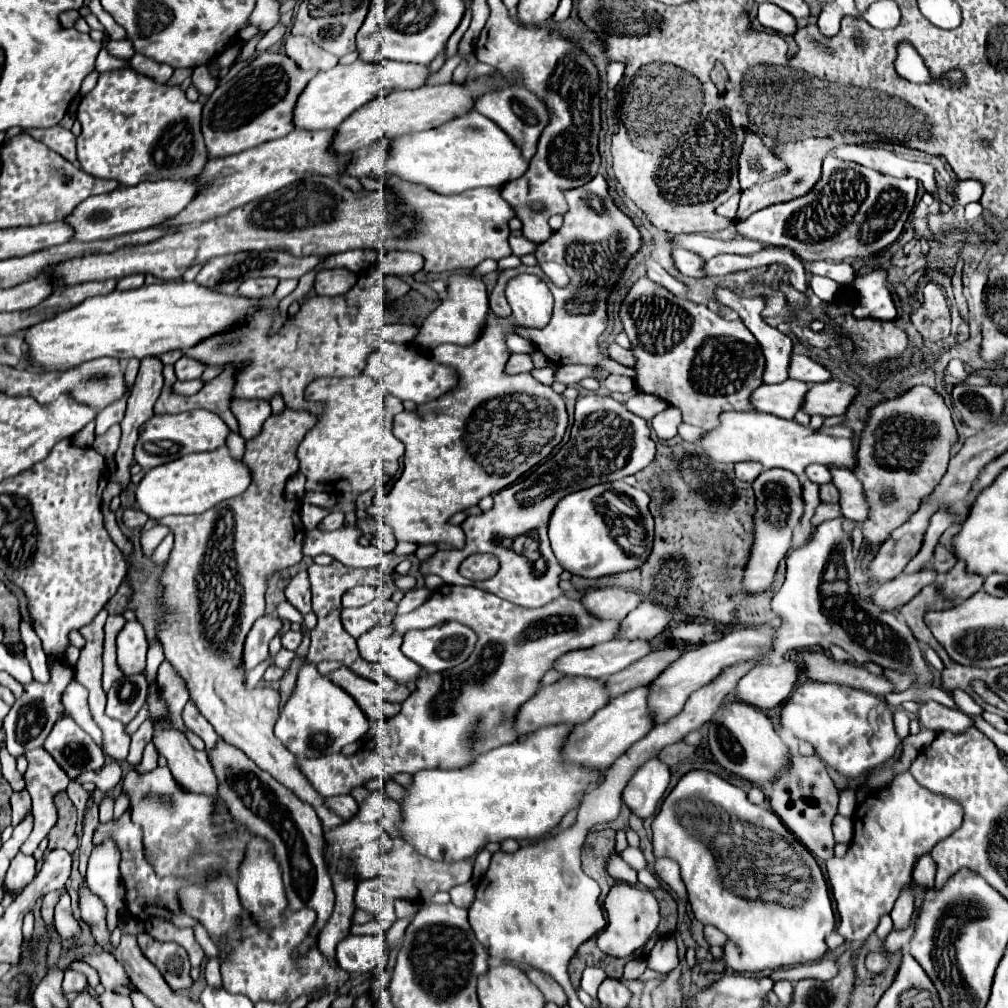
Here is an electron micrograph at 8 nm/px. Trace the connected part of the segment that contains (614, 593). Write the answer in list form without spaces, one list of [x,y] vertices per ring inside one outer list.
[[[604,588],[590,590],[582,598],[582,606],[598,620],[622,620],[630,610],[640,604],[640,596],[636,592],[626,592],[620,588]]]

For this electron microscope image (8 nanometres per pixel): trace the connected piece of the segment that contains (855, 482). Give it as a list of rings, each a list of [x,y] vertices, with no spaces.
[[[830,468],[830,474],[832,474],[832,484],[840,492],[842,514],[846,518],[852,518],[858,522],[866,520],[868,518],[868,506],[864,502],[860,480],[848,468],[844,468],[844,470],[842,468]]]

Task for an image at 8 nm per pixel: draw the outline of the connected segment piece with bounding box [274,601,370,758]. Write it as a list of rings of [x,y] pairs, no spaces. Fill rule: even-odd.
[[[287,601],[277,605],[277,615],[281,619],[300,624],[304,638],[296,653],[304,656],[304,666],[298,672],[290,698],[286,700],[284,708],[280,710],[280,718],[274,726],[274,734],[298,758],[318,758],[318,756],[326,756],[326,754],[336,754],[342,750],[342,746],[358,742],[368,732],[368,728],[370,728],[368,718],[362,712],[362,708],[358,704],[354,704],[352,696],[346,696],[346,692],[342,692],[342,688],[338,688],[338,684],[334,684],[332,680],[326,680],[326,676],[322,676],[316,666],[308,661],[307,653],[311,632],[306,629],[303,615]]]

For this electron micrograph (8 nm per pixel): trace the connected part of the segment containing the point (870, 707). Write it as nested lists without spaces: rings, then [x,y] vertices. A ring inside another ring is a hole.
[[[806,680],[798,684],[790,694],[790,700],[782,704],[780,724],[790,728],[796,738],[810,742],[816,754],[846,778],[858,778],[872,768],[886,764],[894,758],[902,742],[894,730],[892,710],[886,700],[834,682]]]

